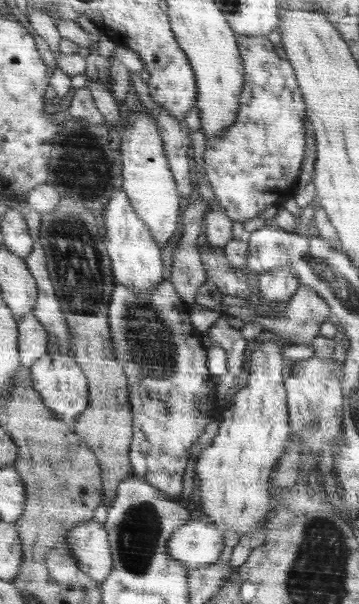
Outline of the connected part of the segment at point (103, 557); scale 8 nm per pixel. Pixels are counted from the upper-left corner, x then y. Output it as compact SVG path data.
M85 522L70 533L69 545L80 567L97 581L104 583L115 571L109 532L101 522Z

